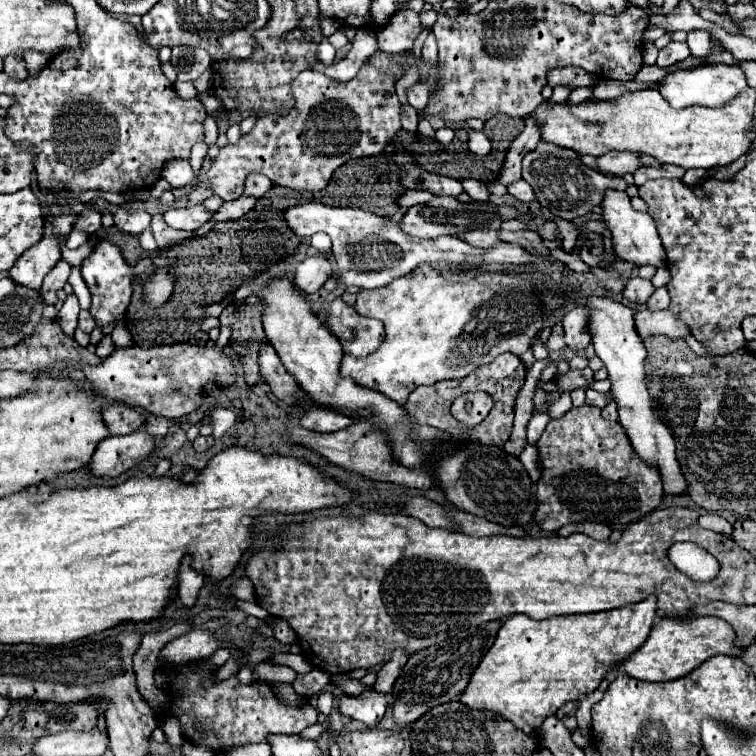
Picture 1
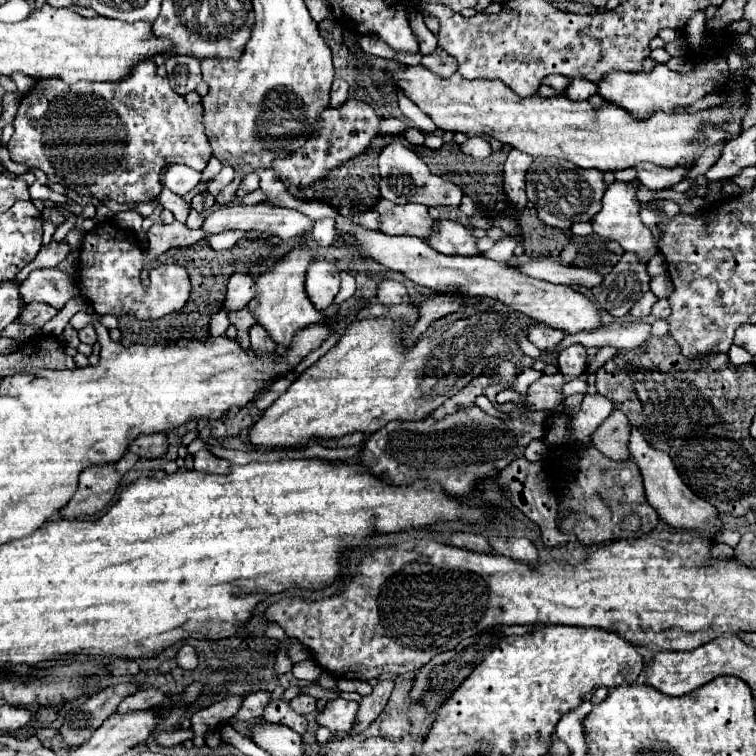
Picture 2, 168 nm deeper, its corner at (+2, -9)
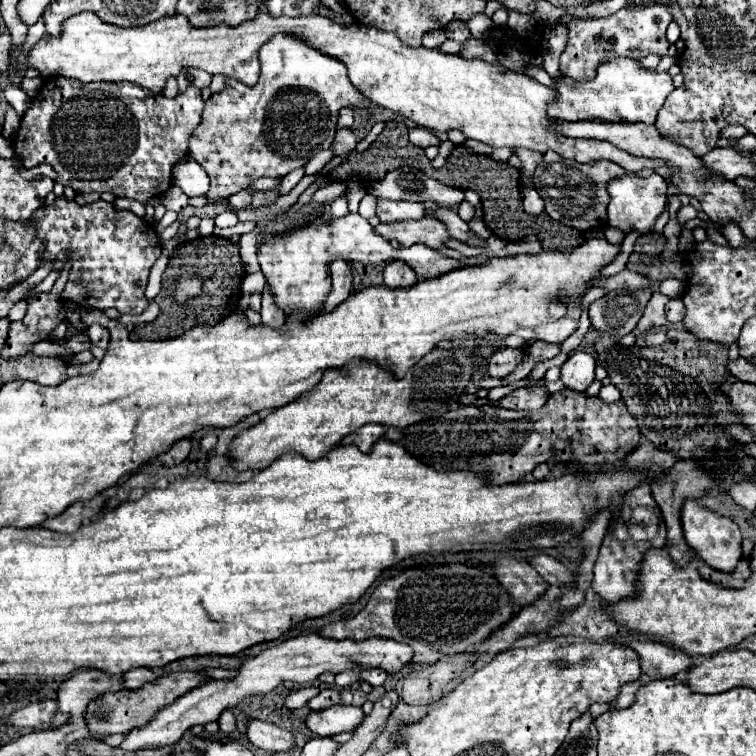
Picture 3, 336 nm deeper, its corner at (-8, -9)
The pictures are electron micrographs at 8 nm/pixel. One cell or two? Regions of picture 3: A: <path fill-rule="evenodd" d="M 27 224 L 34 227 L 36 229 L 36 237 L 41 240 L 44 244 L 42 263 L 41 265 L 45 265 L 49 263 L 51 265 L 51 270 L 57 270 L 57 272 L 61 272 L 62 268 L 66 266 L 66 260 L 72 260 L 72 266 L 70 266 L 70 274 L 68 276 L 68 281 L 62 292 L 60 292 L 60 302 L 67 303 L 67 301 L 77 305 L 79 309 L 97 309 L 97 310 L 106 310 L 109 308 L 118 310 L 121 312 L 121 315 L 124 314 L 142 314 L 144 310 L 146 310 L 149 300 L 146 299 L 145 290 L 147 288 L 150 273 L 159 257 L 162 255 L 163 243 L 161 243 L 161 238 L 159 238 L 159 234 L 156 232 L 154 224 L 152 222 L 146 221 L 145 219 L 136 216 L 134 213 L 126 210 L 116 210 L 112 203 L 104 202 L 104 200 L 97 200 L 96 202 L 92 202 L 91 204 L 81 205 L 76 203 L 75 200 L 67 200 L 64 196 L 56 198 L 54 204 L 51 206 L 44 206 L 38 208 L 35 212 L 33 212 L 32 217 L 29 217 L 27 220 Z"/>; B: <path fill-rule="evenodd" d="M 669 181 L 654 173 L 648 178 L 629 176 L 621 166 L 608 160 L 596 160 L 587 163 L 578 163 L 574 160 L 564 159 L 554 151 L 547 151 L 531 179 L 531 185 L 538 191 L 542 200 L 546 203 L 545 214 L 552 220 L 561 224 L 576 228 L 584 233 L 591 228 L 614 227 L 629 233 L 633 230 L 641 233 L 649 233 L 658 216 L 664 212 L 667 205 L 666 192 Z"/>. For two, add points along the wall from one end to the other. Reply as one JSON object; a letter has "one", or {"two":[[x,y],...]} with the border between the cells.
{"A":"one","B":{"two":[[626,175],[613,178],[606,185],[609,198],[606,207],[606,223],[608,225]]}}

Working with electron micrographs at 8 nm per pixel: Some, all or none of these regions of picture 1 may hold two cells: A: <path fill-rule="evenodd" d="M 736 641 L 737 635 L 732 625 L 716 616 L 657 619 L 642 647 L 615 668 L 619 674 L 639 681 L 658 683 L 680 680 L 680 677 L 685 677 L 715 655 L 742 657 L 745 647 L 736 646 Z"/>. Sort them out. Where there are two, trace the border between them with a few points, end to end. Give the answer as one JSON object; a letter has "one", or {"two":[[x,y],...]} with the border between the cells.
{"A":"one"}

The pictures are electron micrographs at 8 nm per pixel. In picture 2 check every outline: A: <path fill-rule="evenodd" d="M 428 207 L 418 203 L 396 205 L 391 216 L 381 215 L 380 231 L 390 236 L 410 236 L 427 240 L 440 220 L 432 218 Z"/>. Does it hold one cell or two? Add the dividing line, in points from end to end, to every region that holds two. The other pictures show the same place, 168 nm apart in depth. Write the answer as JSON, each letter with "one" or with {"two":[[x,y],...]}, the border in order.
{"A":"one"}

